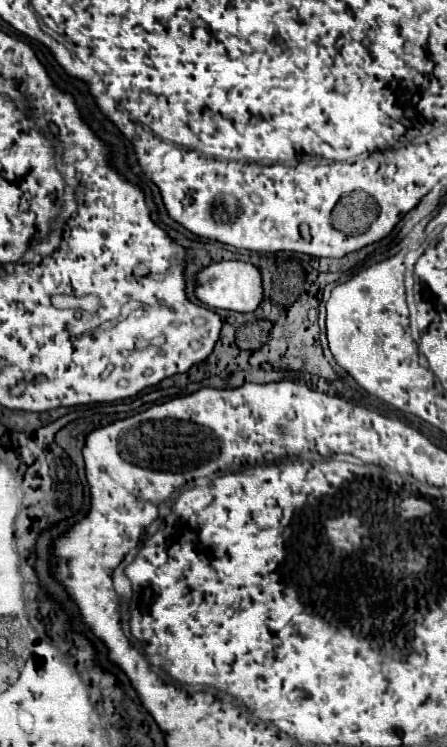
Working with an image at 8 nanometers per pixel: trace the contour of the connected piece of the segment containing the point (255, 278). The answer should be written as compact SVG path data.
M240 260L216 262L198 274L196 296L210 308L222 308L222 310L234 310L234 312L254 312L264 300L260 270L254 264L240 262Z

